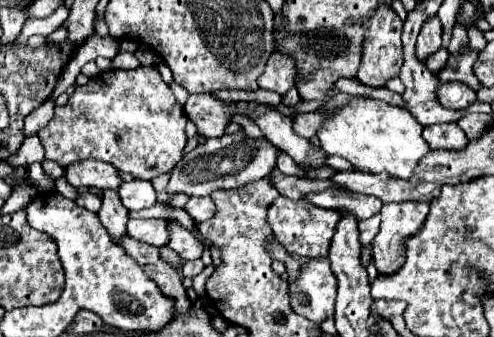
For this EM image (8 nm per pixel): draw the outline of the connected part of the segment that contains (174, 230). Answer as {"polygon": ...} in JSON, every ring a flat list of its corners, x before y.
{"polygon":[[171,222,171,240,169,240,169,248,173,252,177,252,177,256,187,262,187,260,197,260,203,256,203,244,189,232,185,230,181,224]]}

